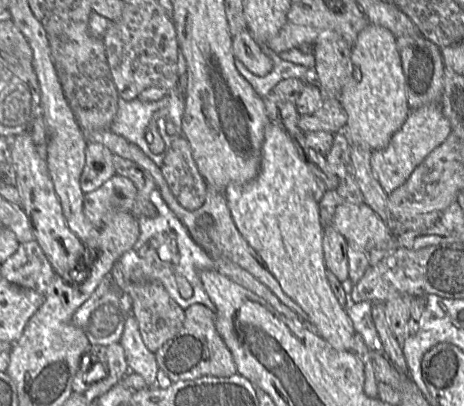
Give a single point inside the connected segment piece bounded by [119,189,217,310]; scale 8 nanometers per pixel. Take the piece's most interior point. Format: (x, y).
(142, 262)

